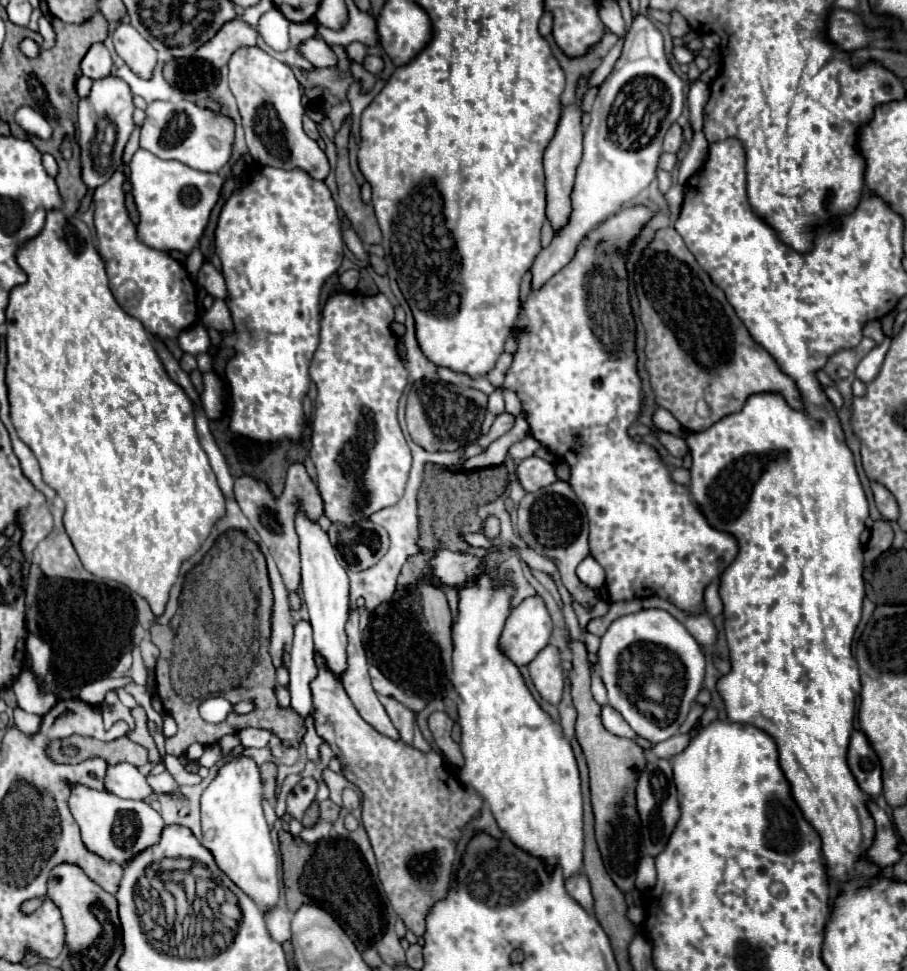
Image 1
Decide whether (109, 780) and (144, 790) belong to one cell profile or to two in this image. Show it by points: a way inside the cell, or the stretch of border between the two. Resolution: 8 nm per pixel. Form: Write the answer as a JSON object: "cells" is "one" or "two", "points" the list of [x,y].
{"cells":"one","points":[[123,790]]}

